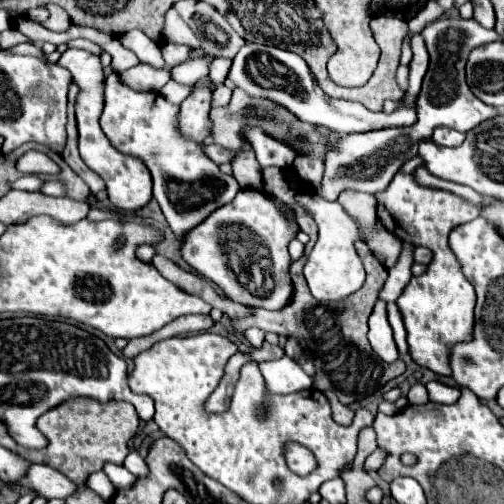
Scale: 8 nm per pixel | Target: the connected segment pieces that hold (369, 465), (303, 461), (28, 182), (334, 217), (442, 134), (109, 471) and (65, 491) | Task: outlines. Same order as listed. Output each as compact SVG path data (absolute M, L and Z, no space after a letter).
M377 448L365 462L365 470L379 470L385 462L385 452L381 452L381 448Z
M289 444L287 450L285 450L285 460L289 464L289 468L295 472L295 474L301 474L301 476L307 476L315 470L315 458L313 454L299 446L299 444Z
M23 176L13 184L15 190L41 190L41 186L43 180L39 176Z
M303 194L299 196L299 202L313 214L315 222L319 224L319 240L305 268L305 278L309 282L311 294L321 302L329 302L329 300L341 300L357 292L365 282L365 270L355 252L355 242L365 240L359 224L345 212L345 208L341 208L339 202L327 202L317 194Z
M445 126L435 128L435 130L433 130L433 136L431 136L431 140L433 140L435 144L439 144L439 146L459 146L464 139L465 134L457 130L445 128Z
M107 464L105 466L105 474L111 478L111 482L115 484L115 488L131 488L135 484L135 476L125 466Z
M33 464L27 472L27 476L19 480L19 484L35 490L39 496L43 496L47 500L51 500L51 498L67 500L77 490L77 484L73 484L67 476L63 476L61 472L45 466L45 464Z

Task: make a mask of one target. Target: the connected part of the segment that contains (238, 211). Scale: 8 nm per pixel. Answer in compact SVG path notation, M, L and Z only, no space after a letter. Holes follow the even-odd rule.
M239 190L233 202L217 208L217 212L211 212L201 224L197 224L197 228L193 228L193 232L185 234L185 240L181 242L183 260L199 274L213 280L229 300L235 302L235 298L239 298L241 304L251 308L279 310L289 302L293 290L287 276L291 264L287 244L300 231L295 211L292 207L289 209L292 212L292 221L285 218L269 196L255 190ZM241 224L247 228L241 228ZM217 232L221 232L221 240L217 240ZM237 282L241 284L241 294Z

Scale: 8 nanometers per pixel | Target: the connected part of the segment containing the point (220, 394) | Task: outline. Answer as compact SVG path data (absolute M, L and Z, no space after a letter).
M237 352L235 356L229 358L227 366L225 366L225 374L219 382L219 386L215 388L215 392L209 396L209 400L205 402L205 408L207 412L225 412L229 408L229 398L232 396L235 384L239 380L239 372L241 372L241 366L245 366L247 362L253 362L253 358L245 352Z

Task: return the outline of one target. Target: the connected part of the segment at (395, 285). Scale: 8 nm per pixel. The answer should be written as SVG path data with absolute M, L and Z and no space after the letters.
M403 244L403 252L397 260L397 264L389 270L389 278L381 290L381 298L385 298L387 302L395 302L399 298L399 294L403 292L403 288L407 286L411 274L411 266L413 266L413 244Z

